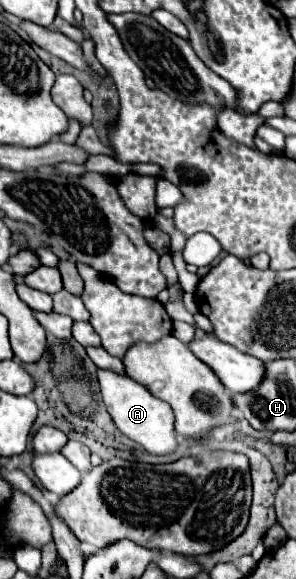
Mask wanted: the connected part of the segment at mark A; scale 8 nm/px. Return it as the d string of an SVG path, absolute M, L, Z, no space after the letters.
M97 370L99 386L101 386L101 396L107 406L107 412L111 414L113 422L117 428L131 438L133 442L141 444L149 454L169 454L177 448L177 438L175 438L175 416L171 412L171 406L163 404L159 398L155 398L147 388L131 380L127 374L119 374L113 370Z

